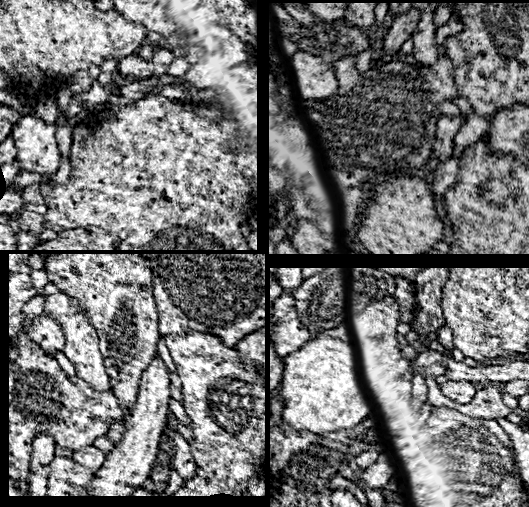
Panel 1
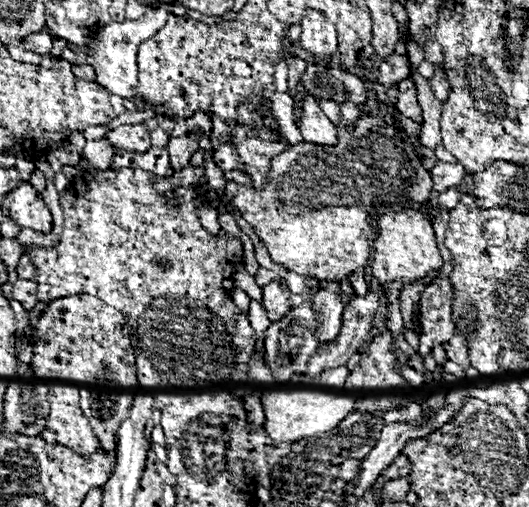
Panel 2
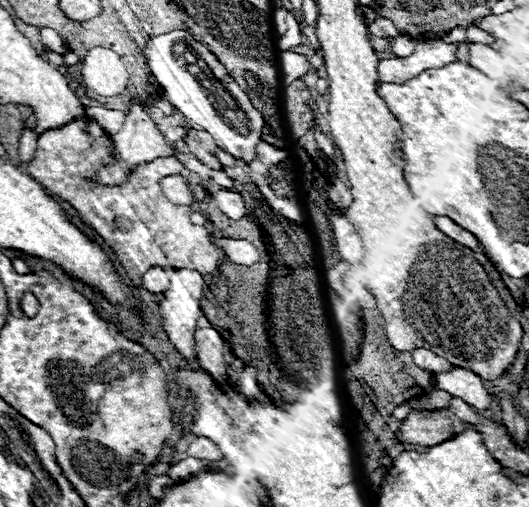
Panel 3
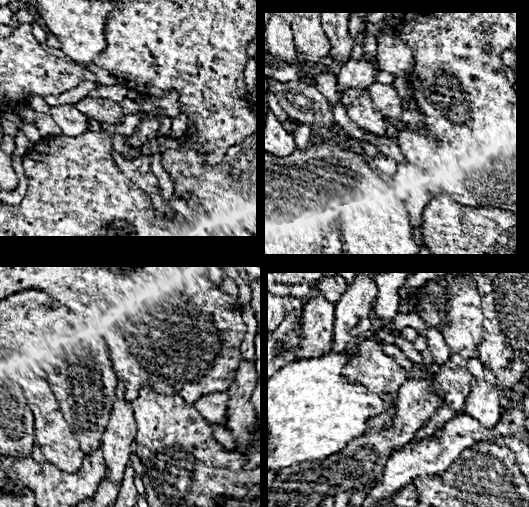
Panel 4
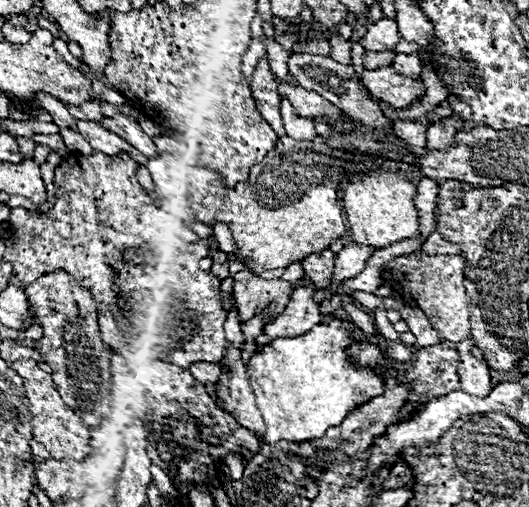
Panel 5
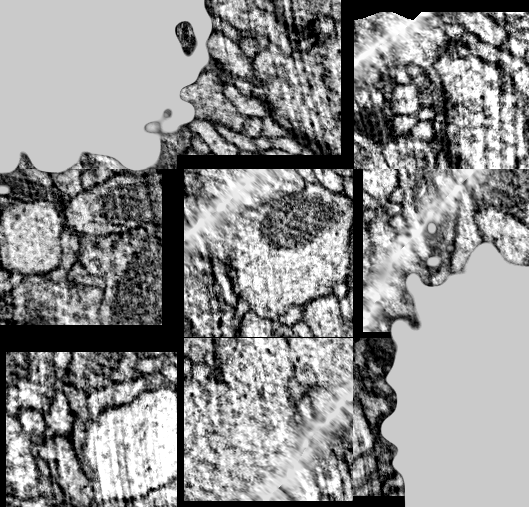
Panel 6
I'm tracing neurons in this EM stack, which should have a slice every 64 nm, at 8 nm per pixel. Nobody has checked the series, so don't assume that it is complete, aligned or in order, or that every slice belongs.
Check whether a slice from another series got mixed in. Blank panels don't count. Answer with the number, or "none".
3

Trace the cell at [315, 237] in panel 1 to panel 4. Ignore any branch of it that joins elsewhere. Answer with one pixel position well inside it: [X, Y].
[274, 311]

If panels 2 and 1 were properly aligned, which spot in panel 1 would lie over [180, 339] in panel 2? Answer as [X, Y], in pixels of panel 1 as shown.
[198, 266]

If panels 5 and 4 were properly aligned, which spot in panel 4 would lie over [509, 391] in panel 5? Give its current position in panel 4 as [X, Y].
[516, 419]

